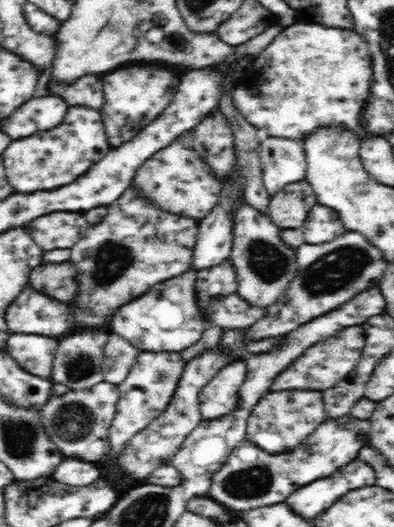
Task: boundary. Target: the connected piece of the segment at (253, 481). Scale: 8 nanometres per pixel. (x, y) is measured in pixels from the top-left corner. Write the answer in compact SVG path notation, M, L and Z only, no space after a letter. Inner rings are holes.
M345 414L326 419L302 444L280 454L267 453L252 441L244 439L212 475L208 496L236 511L284 502L300 486L320 480L320 476L330 476L354 459L361 458L362 451L369 442L370 430L369 419L358 419L351 414Z

